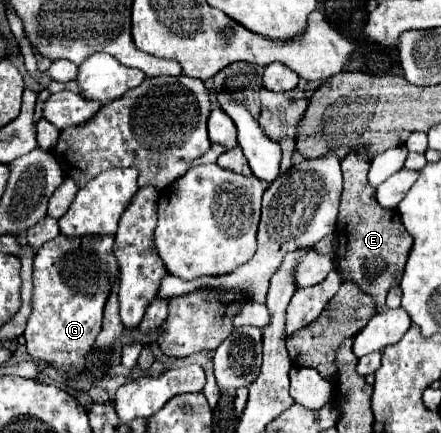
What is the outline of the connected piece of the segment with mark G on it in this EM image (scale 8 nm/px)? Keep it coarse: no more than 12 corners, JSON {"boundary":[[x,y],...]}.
{"boundary":[[113,236],[35,256],[33,360],[83,372],[119,274]]}

